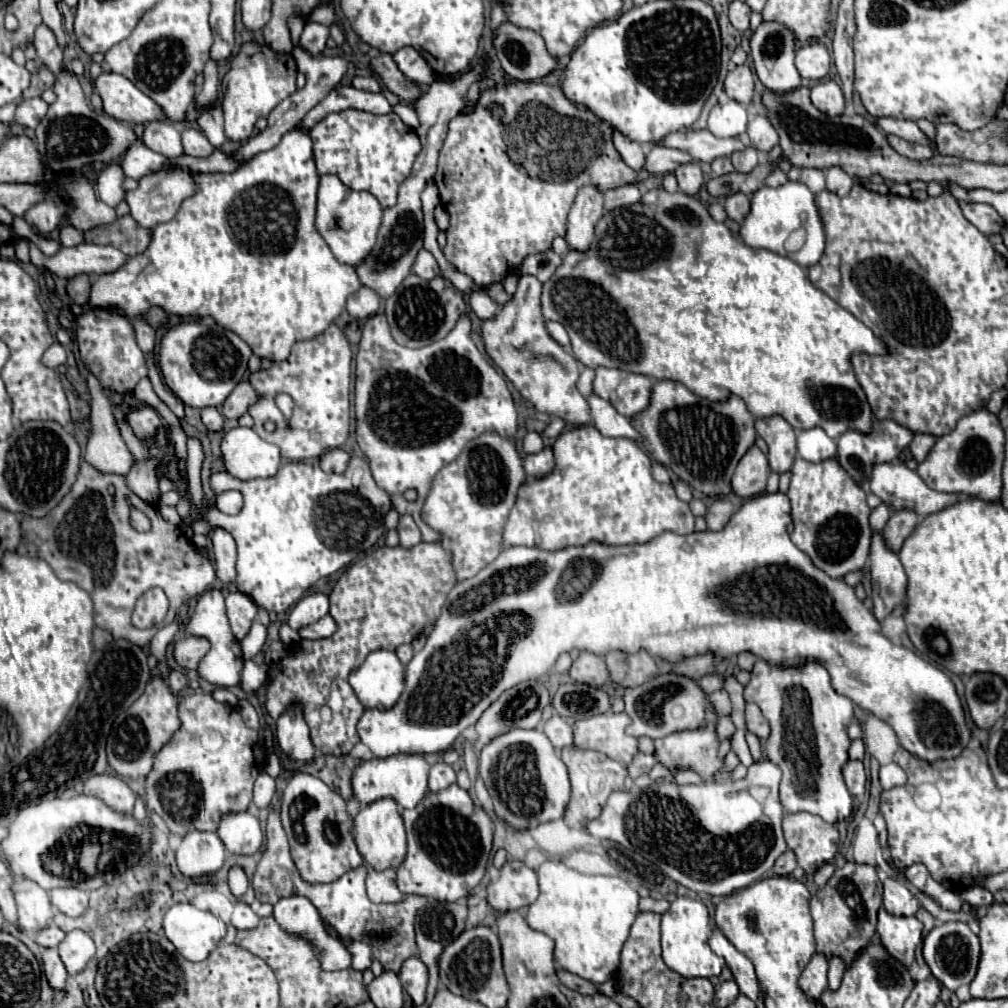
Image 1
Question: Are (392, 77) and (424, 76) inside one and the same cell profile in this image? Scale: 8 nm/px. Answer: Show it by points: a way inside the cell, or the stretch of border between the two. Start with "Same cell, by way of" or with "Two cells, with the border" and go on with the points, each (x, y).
Two cells, with the border (392, 54), (401, 73), (422, 88)

